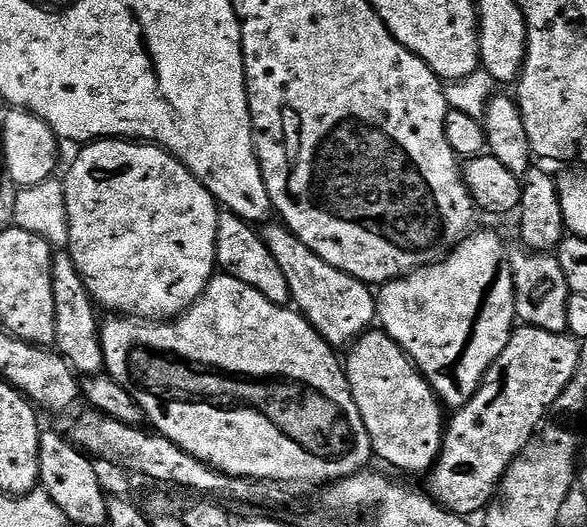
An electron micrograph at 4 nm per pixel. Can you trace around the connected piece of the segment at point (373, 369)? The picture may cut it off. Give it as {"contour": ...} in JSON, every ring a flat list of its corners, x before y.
{"contour":[[364,332,350,345,349,351,351,357,345,360,347,385,371,439,372,453,403,472,428,473,443,449,445,408,439,397,386,332]]}

